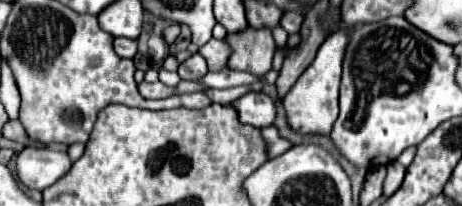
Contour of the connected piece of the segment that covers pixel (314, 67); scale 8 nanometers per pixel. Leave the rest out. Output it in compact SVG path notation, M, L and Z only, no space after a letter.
M342 26L338 32L334 32L332 36L328 36L324 40L324 44L318 48L314 62L304 70L304 74L298 78L298 82L284 96L282 104L286 110L286 122L294 132L322 134L322 136L330 134L330 130L338 118L338 86L340 86L342 58L344 58L346 44L348 44L348 30L346 30L346 26Z

